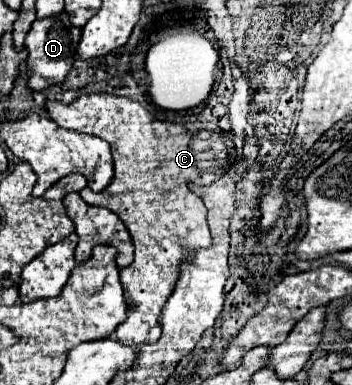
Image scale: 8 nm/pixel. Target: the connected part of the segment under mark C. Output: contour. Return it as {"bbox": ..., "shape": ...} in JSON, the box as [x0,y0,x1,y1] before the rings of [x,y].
{"bbox":[45,94,223,346],"shape":[[[89,94],[73,100],[71,104],[61,104],[57,100],[45,104],[49,116],[67,130],[93,134],[111,144],[113,160],[115,160],[115,178],[113,182],[99,194],[89,188],[83,188],[79,194],[91,206],[101,206],[115,212],[127,226],[133,244],[135,244],[135,260],[131,266],[121,270],[121,284],[125,288],[125,300],[129,306],[127,320],[117,326],[115,338],[125,346],[137,344],[153,344],[159,338],[159,314],[173,294],[175,284],[181,274],[181,264],[195,256],[197,250],[211,246],[211,234],[207,226],[207,208],[203,200],[193,194],[187,186],[193,184],[213,184],[223,174],[217,172],[217,142],[223,144],[223,136],[187,136],[187,130],[181,130],[181,124],[159,122],[135,100],[111,94]]]}

